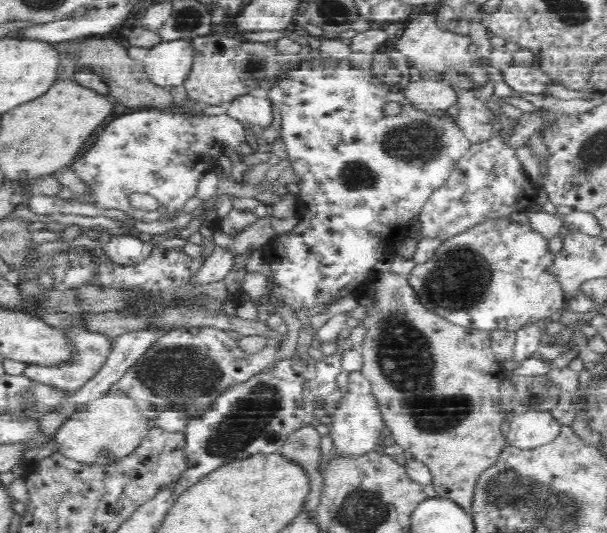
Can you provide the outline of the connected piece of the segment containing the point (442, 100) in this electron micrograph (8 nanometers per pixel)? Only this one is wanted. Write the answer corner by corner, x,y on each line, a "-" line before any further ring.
417,75
403,90
411,104
422,112
458,105
458,93
446,81
432,82

